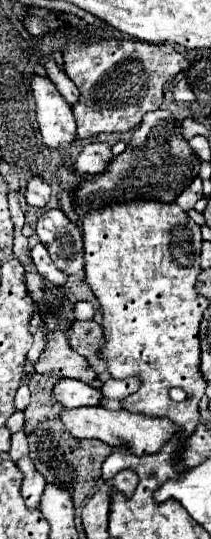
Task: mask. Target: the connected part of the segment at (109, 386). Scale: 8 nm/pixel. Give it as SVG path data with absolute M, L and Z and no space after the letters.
M110 379L100 387L100 393L106 399L124 399L126 395L134 393L138 389L138 379L126 379L126 381L116 381Z

